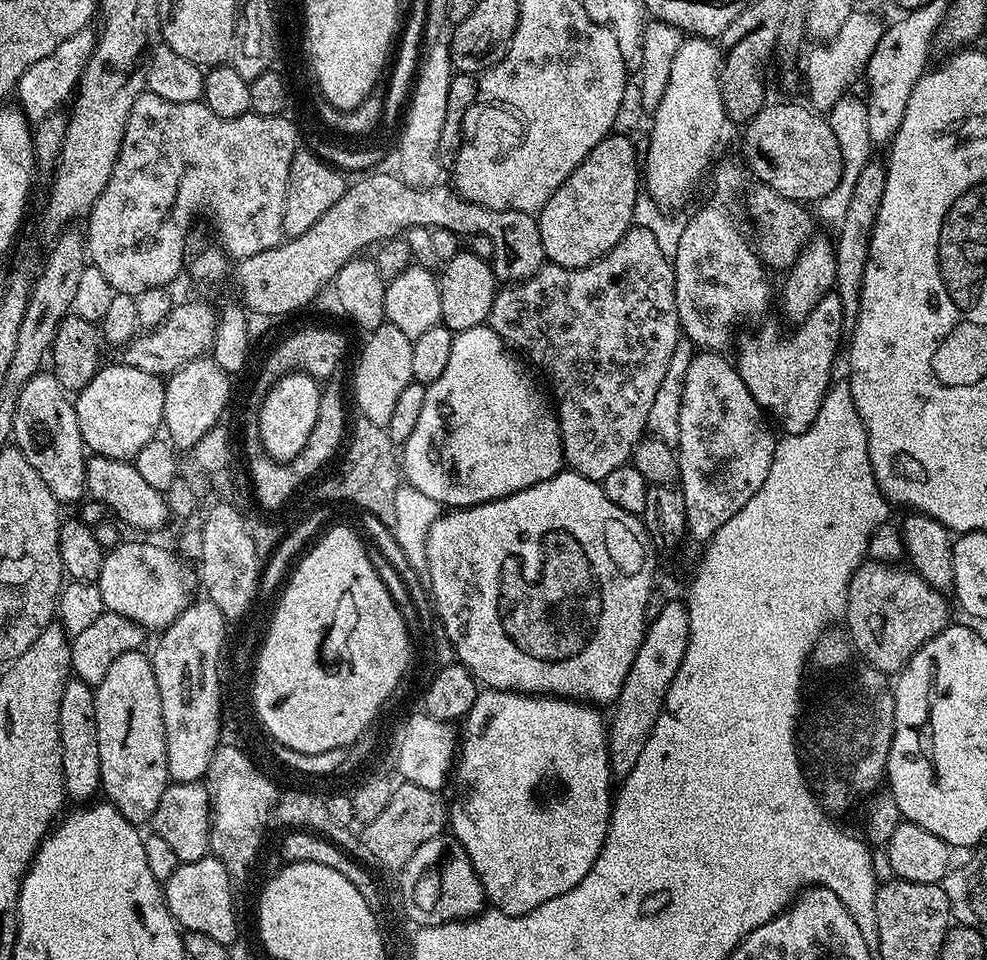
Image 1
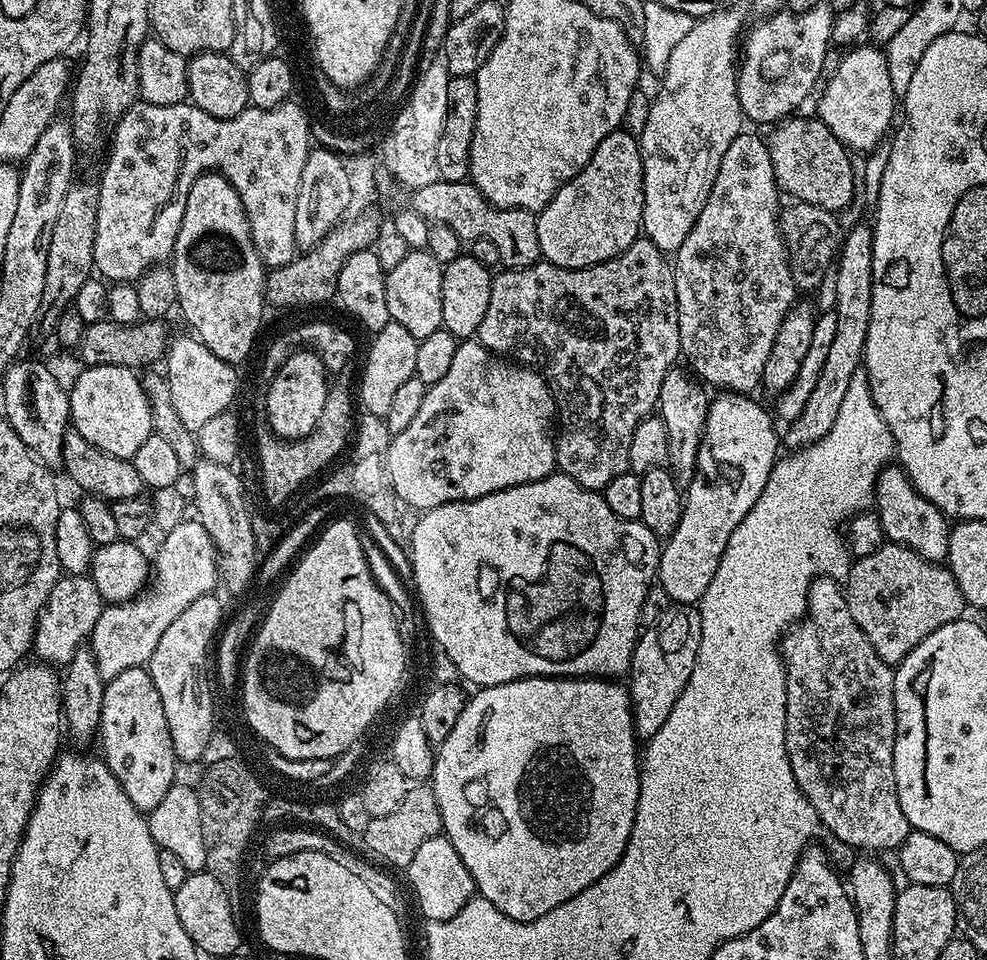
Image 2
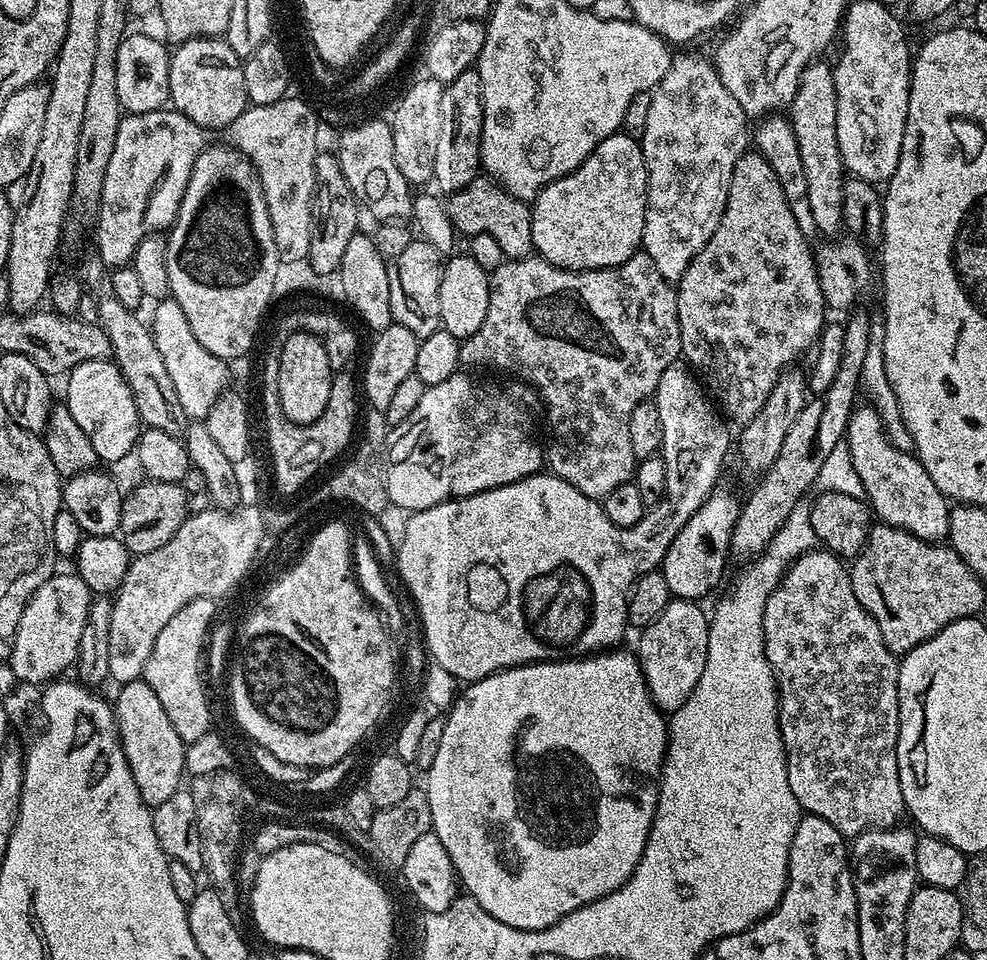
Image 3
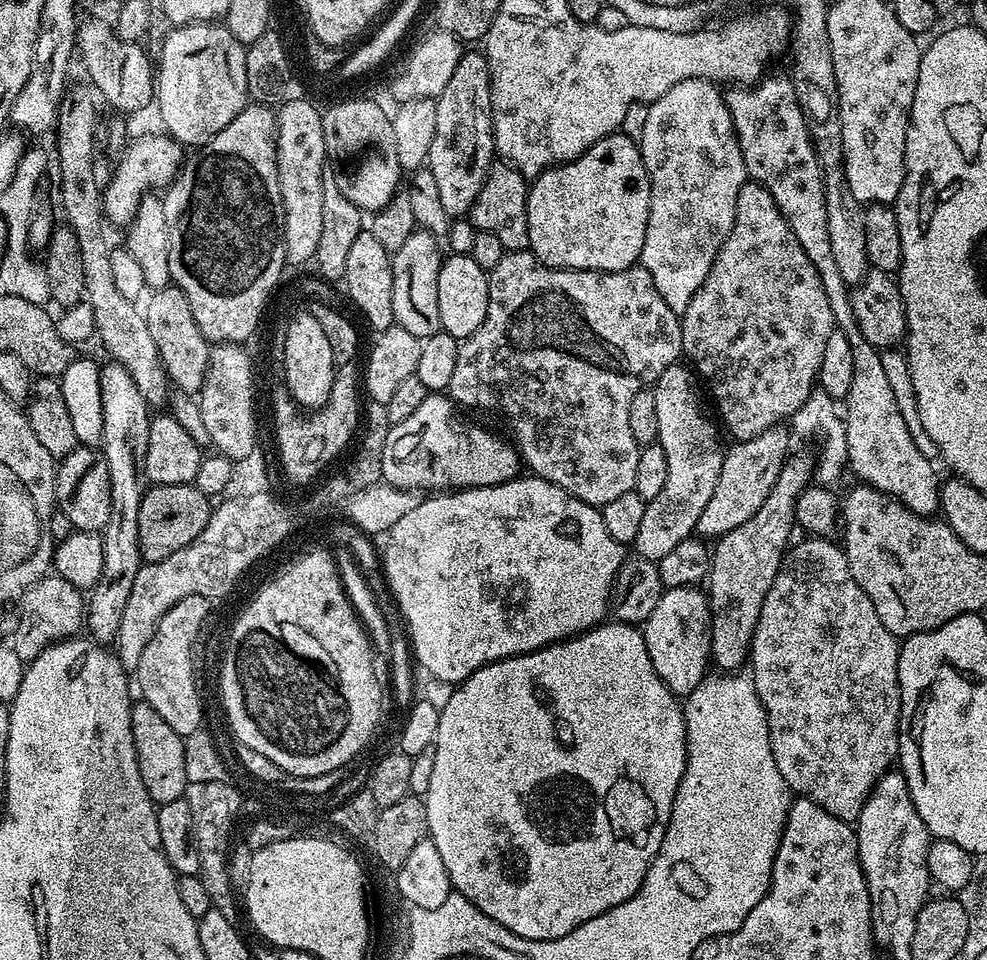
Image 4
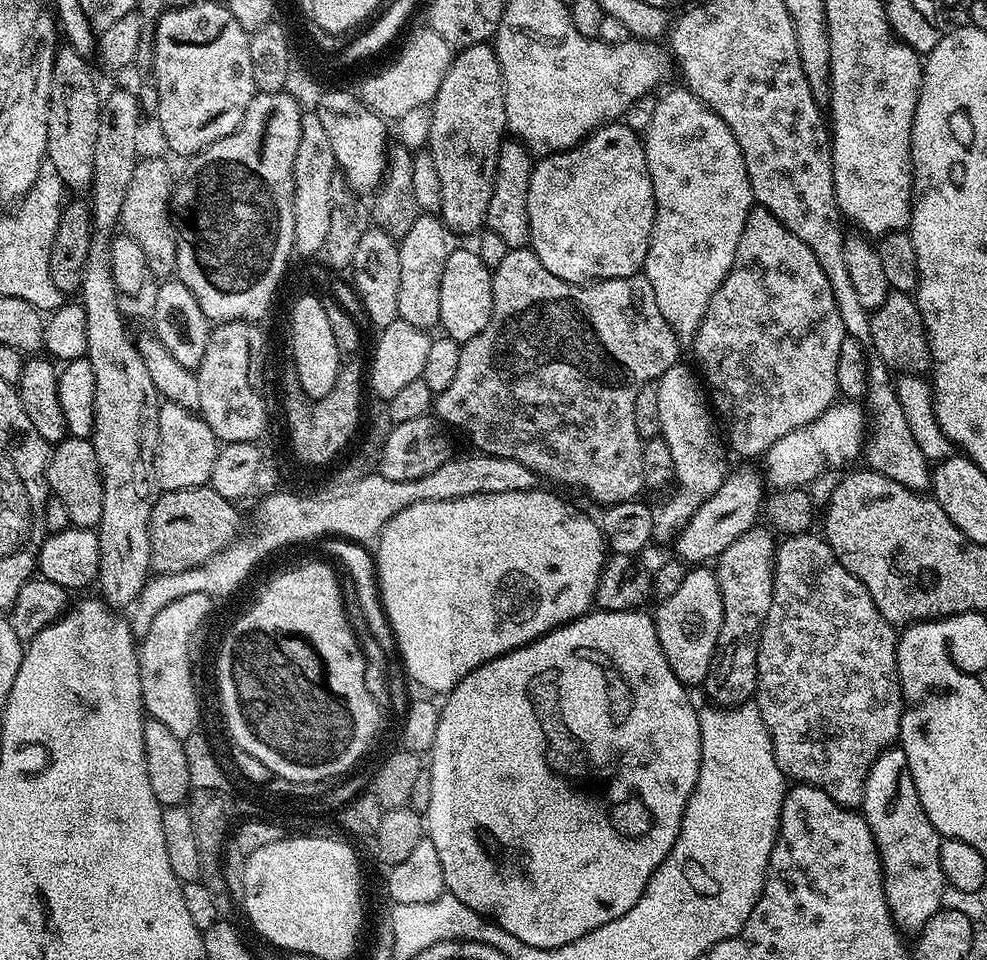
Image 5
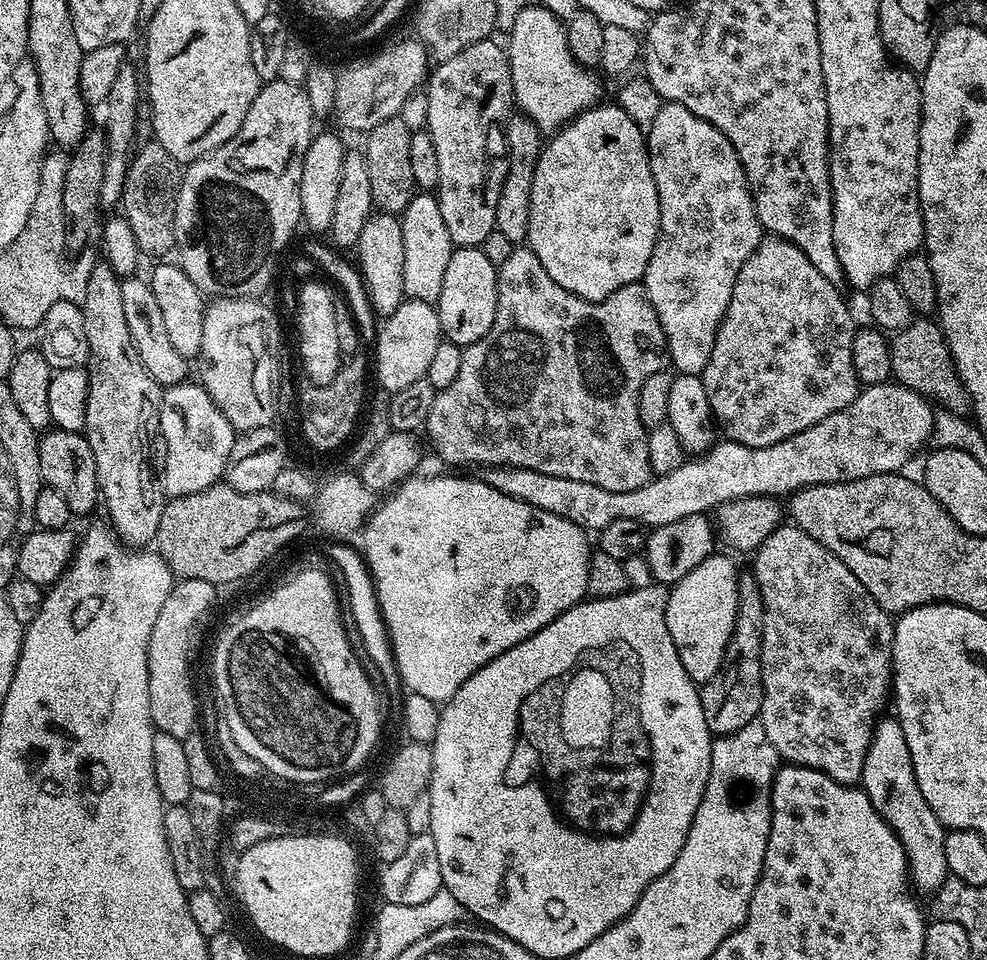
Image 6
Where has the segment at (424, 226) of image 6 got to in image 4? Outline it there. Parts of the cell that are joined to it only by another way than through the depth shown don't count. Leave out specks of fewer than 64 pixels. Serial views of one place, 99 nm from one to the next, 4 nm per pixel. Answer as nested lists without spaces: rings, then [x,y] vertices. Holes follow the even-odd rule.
[[[417,230],[406,238],[406,243],[391,253],[394,274],[395,327],[410,330],[419,340],[441,331],[438,318],[438,270],[442,263],[441,241],[432,233]]]

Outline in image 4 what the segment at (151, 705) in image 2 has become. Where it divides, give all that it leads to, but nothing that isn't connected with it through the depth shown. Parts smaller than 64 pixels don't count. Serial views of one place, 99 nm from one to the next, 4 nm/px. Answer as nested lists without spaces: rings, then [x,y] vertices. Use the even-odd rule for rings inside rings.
[[[143,702],[132,705],[132,729],[134,730],[134,750],[138,754],[138,770],[142,774],[142,786],[150,794],[152,803],[159,806],[183,797],[189,780],[186,776],[184,739],[159,716],[154,706]]]

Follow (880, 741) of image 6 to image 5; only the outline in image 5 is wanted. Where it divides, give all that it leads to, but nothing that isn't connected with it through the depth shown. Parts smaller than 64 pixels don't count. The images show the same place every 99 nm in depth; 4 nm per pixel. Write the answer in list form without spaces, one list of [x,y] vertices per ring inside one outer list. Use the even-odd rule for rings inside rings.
[[[890,747],[874,762],[866,778],[862,815],[876,843],[876,853],[880,855],[880,876],[884,879],[884,897],[892,915],[892,923],[901,933],[919,933],[924,923],[940,911],[940,899],[943,898],[944,892],[946,893],[946,881],[938,862],[942,837],[934,830],[930,818],[926,818],[926,810],[922,810],[922,802],[918,798],[918,790],[914,786],[914,778],[910,774],[903,748]]]

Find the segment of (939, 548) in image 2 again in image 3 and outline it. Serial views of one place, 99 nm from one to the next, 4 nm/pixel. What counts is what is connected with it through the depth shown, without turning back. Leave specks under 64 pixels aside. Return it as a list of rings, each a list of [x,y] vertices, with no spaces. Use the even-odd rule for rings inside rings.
[[[857,407],[849,415],[846,447],[854,462],[854,470],[858,470],[858,478],[862,478],[863,499],[871,508],[871,515],[881,524],[914,534],[914,538],[943,541],[950,530],[952,513],[948,497],[938,490],[938,486],[934,486],[934,478],[926,474],[919,458],[888,441],[884,423],[877,416],[875,408],[863,407]]]

